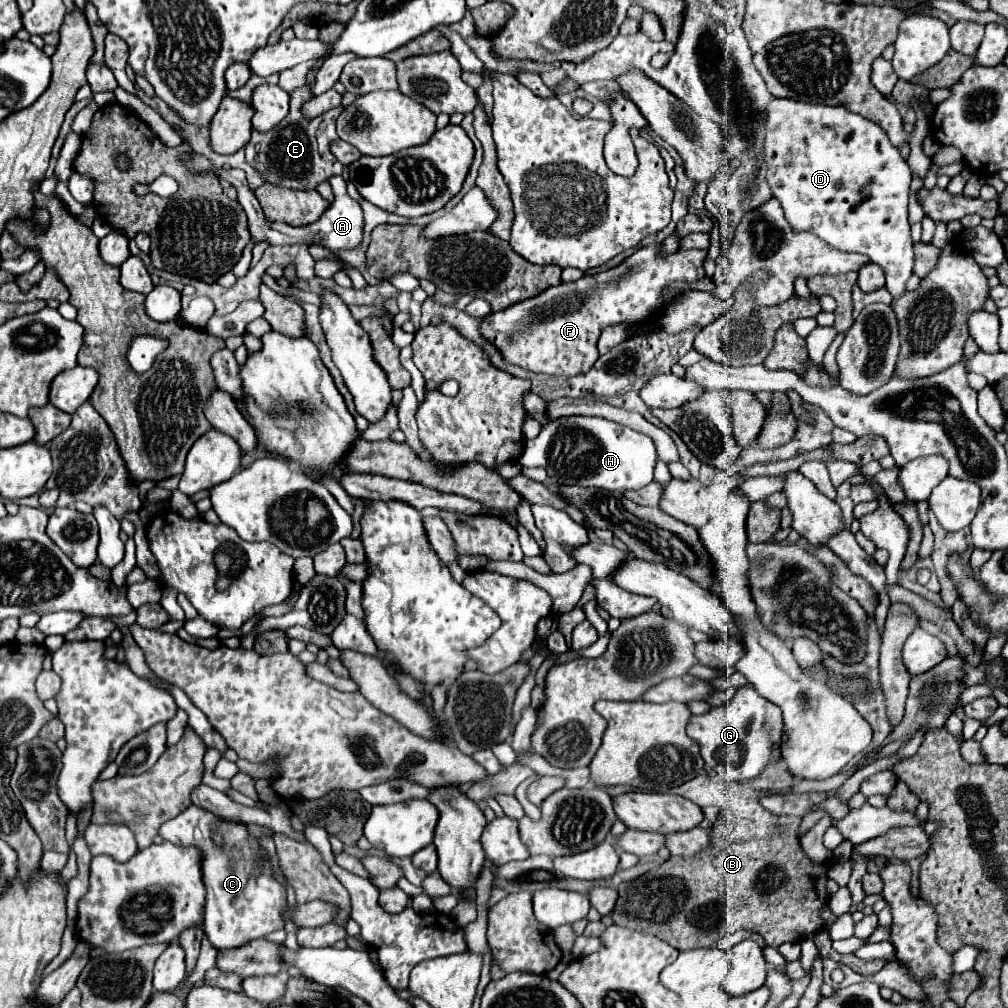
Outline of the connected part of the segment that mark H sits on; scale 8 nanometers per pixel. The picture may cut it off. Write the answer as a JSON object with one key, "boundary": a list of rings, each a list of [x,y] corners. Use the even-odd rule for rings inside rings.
{"boundary":[[[577,415],[577,417],[555,419],[555,421],[549,421],[547,425],[543,425],[541,433],[535,439],[525,441],[525,449],[523,449],[523,455],[519,457],[519,463],[523,467],[543,467],[549,475],[549,481],[557,483],[557,485],[597,487],[597,489],[625,493],[625,491],[643,489],[645,485],[649,485],[653,481],[657,451],[655,451],[653,441],[643,433],[637,433],[625,425],[607,421],[603,417],[579,417]]]}

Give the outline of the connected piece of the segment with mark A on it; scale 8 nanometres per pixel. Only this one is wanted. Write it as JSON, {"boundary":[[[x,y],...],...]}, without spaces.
{"boundary":[[[193,155],[193,169],[197,171],[207,171],[216,175],[218,178],[225,179],[229,181],[235,189],[237,189],[237,201],[241,203],[241,207],[245,209],[247,217],[249,217],[249,231],[255,239],[255,243],[259,241],[267,241],[269,245],[321,245],[329,251],[349,251],[349,249],[355,249],[361,239],[363,239],[363,209],[357,201],[353,201],[349,195],[347,195],[347,189],[345,189],[345,179],[343,177],[331,177],[329,183],[331,183],[331,189],[335,193],[335,201],[333,205],[329,205],[329,209],[315,221],[315,223],[309,223],[309,225],[303,225],[303,227],[291,227],[287,223],[273,223],[269,221],[259,203],[257,203],[257,197],[255,193],[249,189],[247,185],[247,179],[245,179],[245,173],[241,169],[216,169],[207,161],[205,157],[201,155]]]}

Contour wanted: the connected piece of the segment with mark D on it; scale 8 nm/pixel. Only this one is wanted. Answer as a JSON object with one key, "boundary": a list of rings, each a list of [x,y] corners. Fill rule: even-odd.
{"boundary":[[[771,99],[765,107],[765,161],[767,183],[779,199],[793,231],[809,231],[839,251],[867,255],[887,277],[893,297],[905,293],[905,281],[913,271],[913,241],[907,221],[907,195],[911,169],[899,151],[889,143],[885,131],[845,107],[803,103],[795,99]]]}

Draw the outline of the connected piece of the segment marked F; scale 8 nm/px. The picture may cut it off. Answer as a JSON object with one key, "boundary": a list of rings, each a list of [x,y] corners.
{"boundary":[[[651,243],[635,251],[631,257],[627,257],[623,263],[619,263],[613,269],[595,273],[595,275],[583,275],[577,281],[571,283],[559,283],[557,287],[547,287],[541,291],[541,295],[535,295],[533,299],[525,299],[521,303],[515,303],[513,307],[507,307],[505,311],[493,311],[481,321],[481,335],[495,345],[503,359],[507,363],[513,363],[521,369],[533,371],[533,373],[545,373],[545,375],[563,375],[563,377],[575,377],[589,371],[597,359],[597,339],[601,331],[613,323],[633,323],[637,327],[653,327],[657,317],[675,303],[675,297],[665,297],[665,289],[671,283],[697,283],[705,277],[703,261],[712,259],[712,252],[707,249],[679,249],[671,255],[661,255],[661,243]]]}

